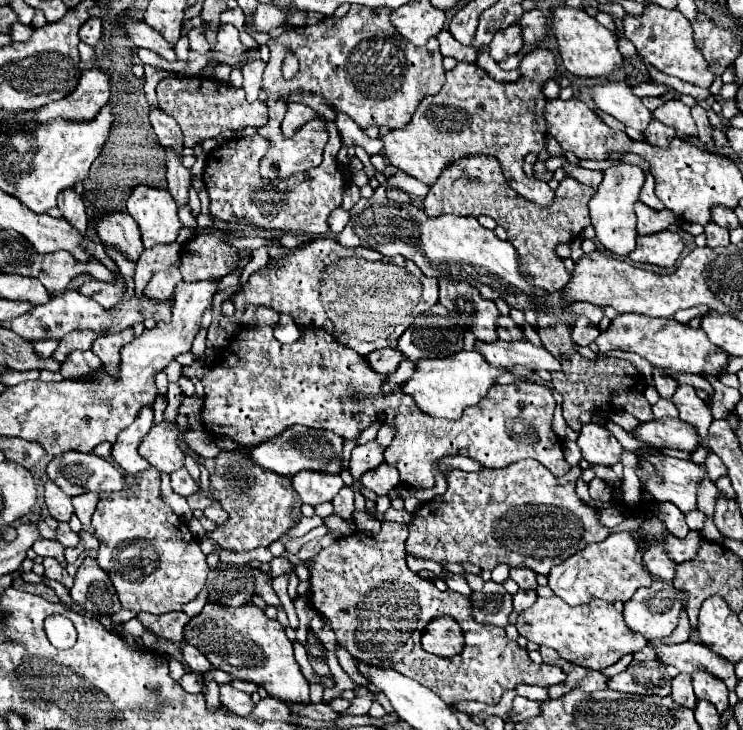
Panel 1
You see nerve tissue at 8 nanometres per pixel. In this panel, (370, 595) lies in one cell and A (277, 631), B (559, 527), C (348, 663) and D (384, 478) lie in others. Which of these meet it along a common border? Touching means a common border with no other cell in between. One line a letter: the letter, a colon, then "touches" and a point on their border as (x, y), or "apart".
A: apart
B: touches (406, 539)
C: touches (348, 651)
D: apart

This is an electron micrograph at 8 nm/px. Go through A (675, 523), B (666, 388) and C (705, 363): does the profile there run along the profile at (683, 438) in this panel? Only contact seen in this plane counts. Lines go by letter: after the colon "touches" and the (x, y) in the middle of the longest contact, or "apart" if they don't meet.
A: apart
B: apart
C: apart

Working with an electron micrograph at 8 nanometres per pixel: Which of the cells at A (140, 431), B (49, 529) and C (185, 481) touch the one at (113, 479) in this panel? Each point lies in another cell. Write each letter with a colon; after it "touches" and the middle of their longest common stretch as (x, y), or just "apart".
A: touches (120, 469)
B: apart
C: apart

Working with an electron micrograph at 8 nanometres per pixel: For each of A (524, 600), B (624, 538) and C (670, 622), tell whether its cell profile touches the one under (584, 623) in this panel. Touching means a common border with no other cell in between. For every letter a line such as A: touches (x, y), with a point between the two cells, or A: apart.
A: touches (529, 606)
B: touches (582, 603)
C: touches (632, 629)

